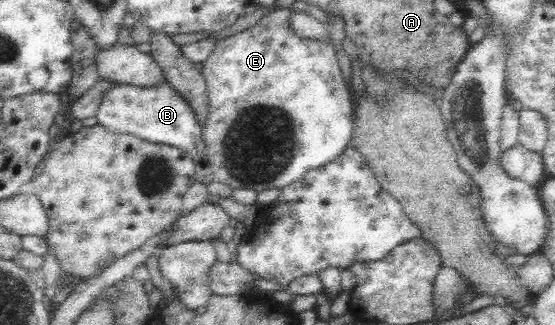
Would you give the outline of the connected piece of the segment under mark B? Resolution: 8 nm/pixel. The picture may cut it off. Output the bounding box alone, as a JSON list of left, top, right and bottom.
[96,84,216,184]

